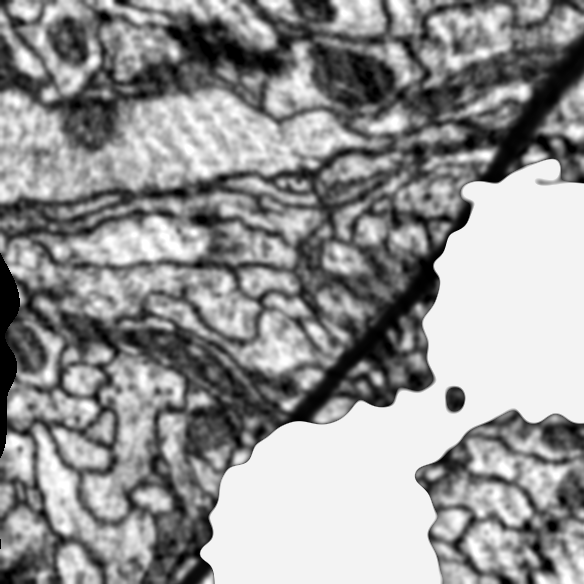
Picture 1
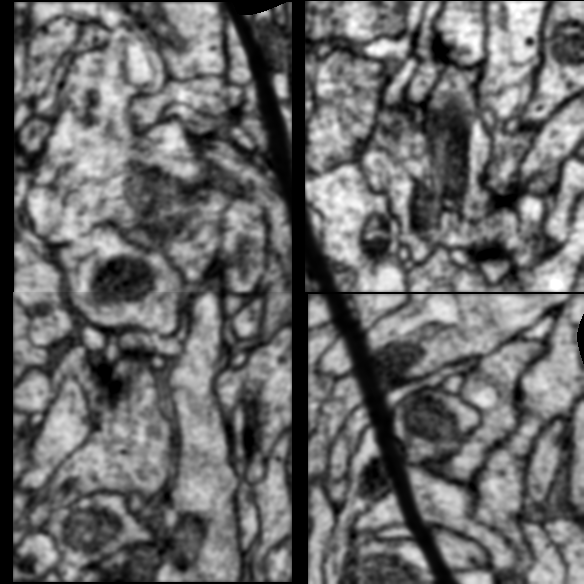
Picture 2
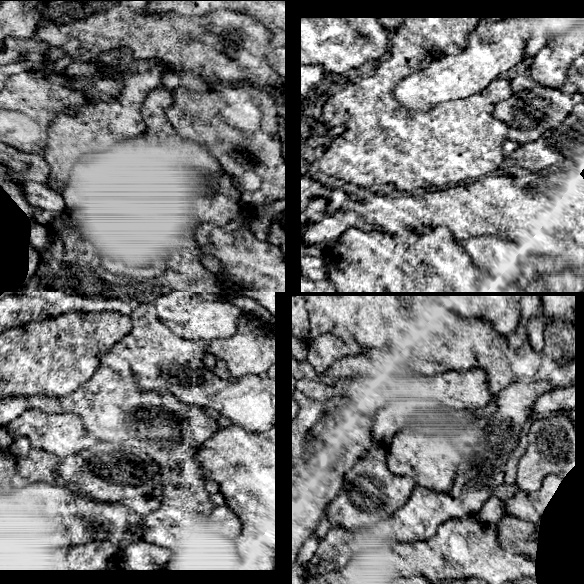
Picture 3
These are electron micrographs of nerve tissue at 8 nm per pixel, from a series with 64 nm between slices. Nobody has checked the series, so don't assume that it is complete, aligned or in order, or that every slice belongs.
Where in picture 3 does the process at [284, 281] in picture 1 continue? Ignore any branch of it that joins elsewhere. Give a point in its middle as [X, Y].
[320, 353]

